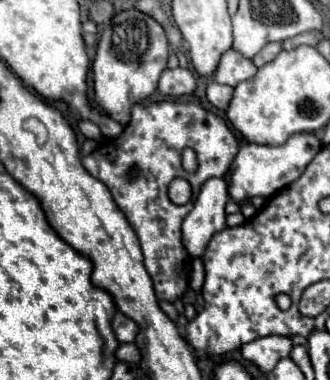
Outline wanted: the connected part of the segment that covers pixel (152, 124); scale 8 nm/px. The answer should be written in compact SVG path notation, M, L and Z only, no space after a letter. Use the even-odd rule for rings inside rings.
M159 101L135 105L123 135L101 143L91 155L83 157L83 167L109 187L115 203L137 233L145 257L143 263L153 279L157 299L175 301L187 291L191 259L181 245L181 223L193 209L201 185L207 179L223 177L229 171L235 153L237 139L219 115L191 101ZM185 147L191 147L197 155L195 173L187 173L181 165L181 153ZM131 167L139 169L139 175L133 181L125 175ZM175 177L187 179L193 187L193 199L187 205L173 205L167 197L167 185Z

